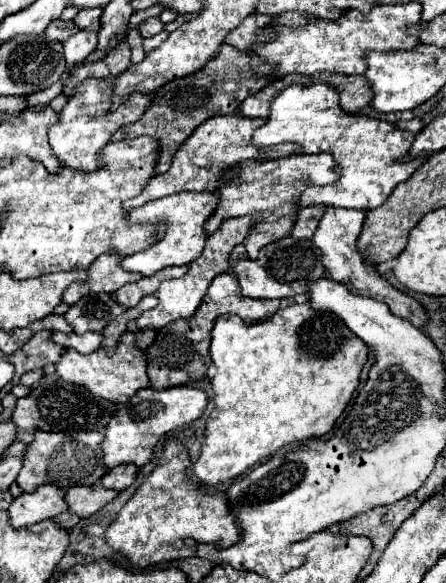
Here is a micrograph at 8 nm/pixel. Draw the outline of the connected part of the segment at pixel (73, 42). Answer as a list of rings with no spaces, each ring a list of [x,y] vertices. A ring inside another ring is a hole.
[[[78,30],[74,36],[70,36],[64,42],[64,58],[72,66],[84,60],[92,50],[96,50],[96,46],[98,46],[98,32]]]

